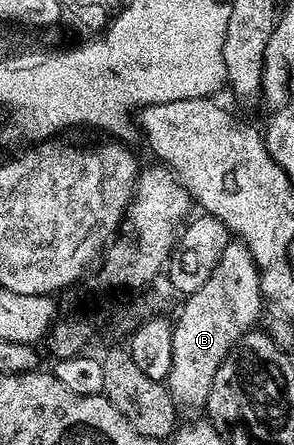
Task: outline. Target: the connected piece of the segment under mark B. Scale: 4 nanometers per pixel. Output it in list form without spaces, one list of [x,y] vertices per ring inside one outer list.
[[[230,240],[223,248],[223,260],[203,288],[184,299],[185,307],[173,325],[173,356],[167,379],[173,401],[182,411],[201,410],[211,392],[215,372],[243,335],[254,329],[263,303],[263,283],[258,263],[240,240]]]

